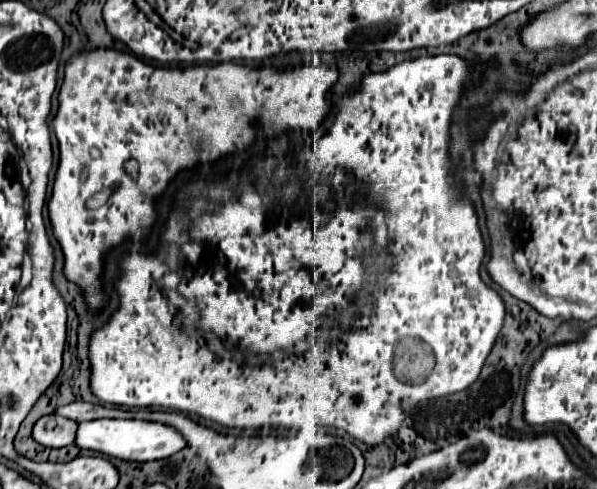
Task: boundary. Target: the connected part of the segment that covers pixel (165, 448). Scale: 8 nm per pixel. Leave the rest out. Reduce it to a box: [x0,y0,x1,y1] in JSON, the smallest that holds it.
[74,420,186,462]

